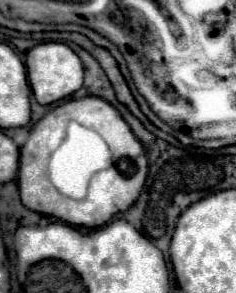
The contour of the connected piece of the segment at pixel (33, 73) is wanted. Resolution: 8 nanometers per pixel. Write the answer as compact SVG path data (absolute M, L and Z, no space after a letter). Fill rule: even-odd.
M39 43L35 45L25 59L27 65L27 77L29 77L29 85L33 89L33 95L37 99L39 105L49 105L55 103L71 93L75 93L77 89L81 89L83 85L83 63L81 59L63 43Z

